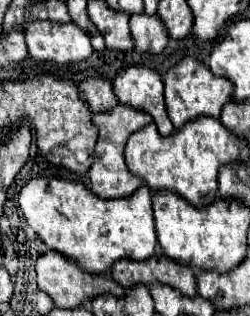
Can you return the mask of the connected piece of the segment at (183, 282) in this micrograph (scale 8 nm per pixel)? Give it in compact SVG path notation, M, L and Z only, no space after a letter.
M156 250L154 256L148 258L146 262L130 262L130 260L116 262L110 272L112 272L112 278L126 290L136 284L150 286L154 282L160 282L180 290L190 298L198 294L194 272L190 268L174 264L170 258L164 258L160 250Z

